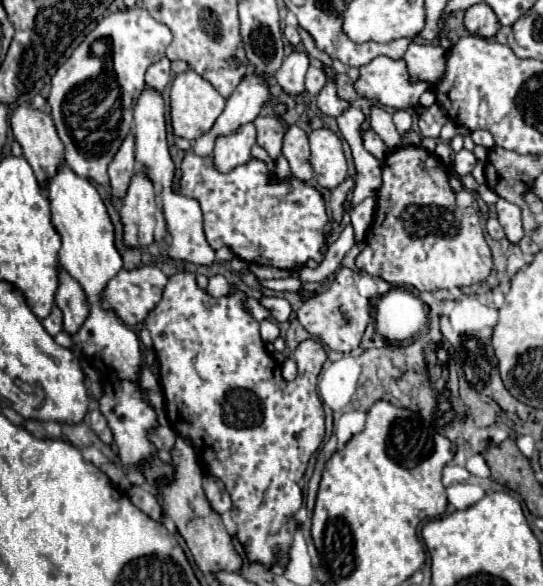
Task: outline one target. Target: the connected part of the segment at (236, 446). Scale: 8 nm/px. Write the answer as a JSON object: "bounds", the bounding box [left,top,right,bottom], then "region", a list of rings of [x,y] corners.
{"bounds":[144,272,326,566],"region":[[[178,272],[174,276],[170,276],[166,288],[164,288],[164,296],[160,300],[160,304],[154,308],[154,312],[146,318],[144,326],[150,330],[152,334],[152,342],[154,342],[154,350],[156,350],[156,358],[158,358],[158,364],[160,364],[160,384],[164,388],[164,398],[166,398],[166,410],[168,410],[168,420],[170,420],[170,426],[182,436],[182,438],[188,438],[192,442],[192,446],[196,448],[204,468],[220,478],[224,484],[226,484],[226,490],[230,492],[232,496],[232,504],[234,504],[234,510],[232,510],[232,520],[236,522],[238,530],[236,530],[236,536],[238,540],[242,542],[242,546],[246,548],[248,552],[248,558],[250,560],[256,560],[256,562],[262,562],[264,566],[276,566],[278,562],[286,562],[288,560],[288,548],[290,548],[290,542],[292,542],[292,536],[294,532],[298,530],[298,524],[294,520],[294,514],[296,510],[302,506],[302,492],[298,488],[298,480],[304,476],[306,472],[306,466],[308,466],[308,460],[310,456],[318,450],[318,446],[322,444],[324,440],[324,408],[322,408],[322,402],[318,398],[318,392],[316,392],[316,380],[318,380],[318,374],[320,374],[320,368],[326,360],[326,352],[322,348],[320,342],[316,340],[304,340],[298,344],[298,348],[294,350],[294,360],[298,364],[298,376],[296,380],[292,382],[284,382],[280,372],[278,372],[278,366],[276,362],[268,356],[266,348],[264,348],[264,342],[260,340],[260,322],[246,310],[246,300],[248,296],[242,292],[242,290],[236,290],[234,294],[228,294],[228,296],[220,296],[220,298],[214,298],[214,296],[208,296],[206,290],[198,288],[196,284],[196,276],[192,272]]]}

